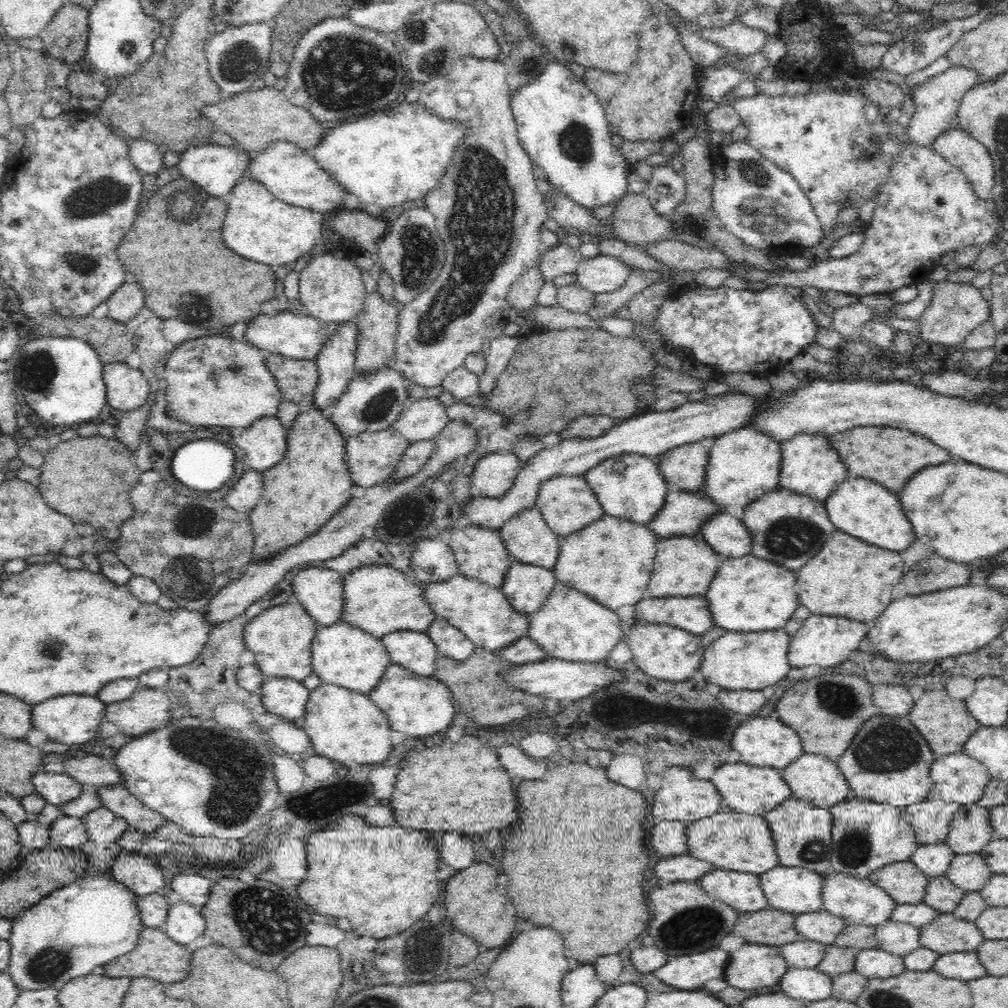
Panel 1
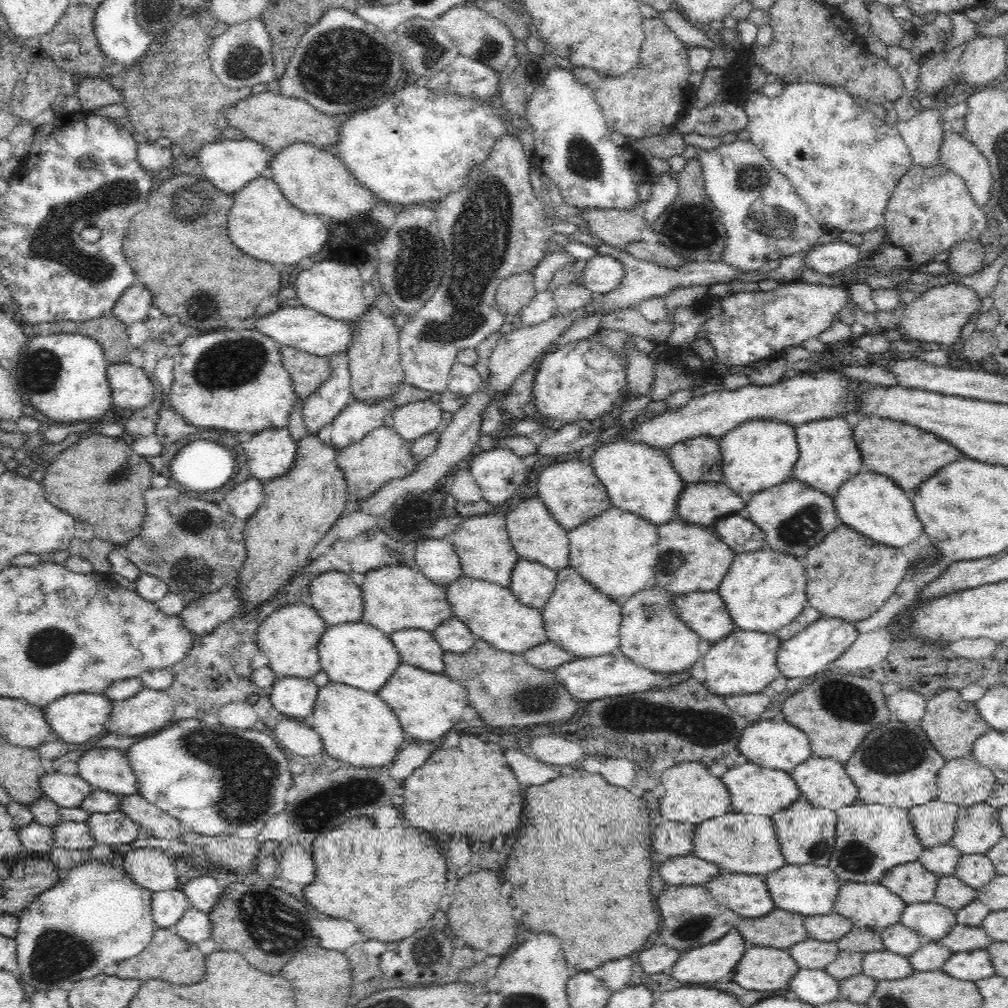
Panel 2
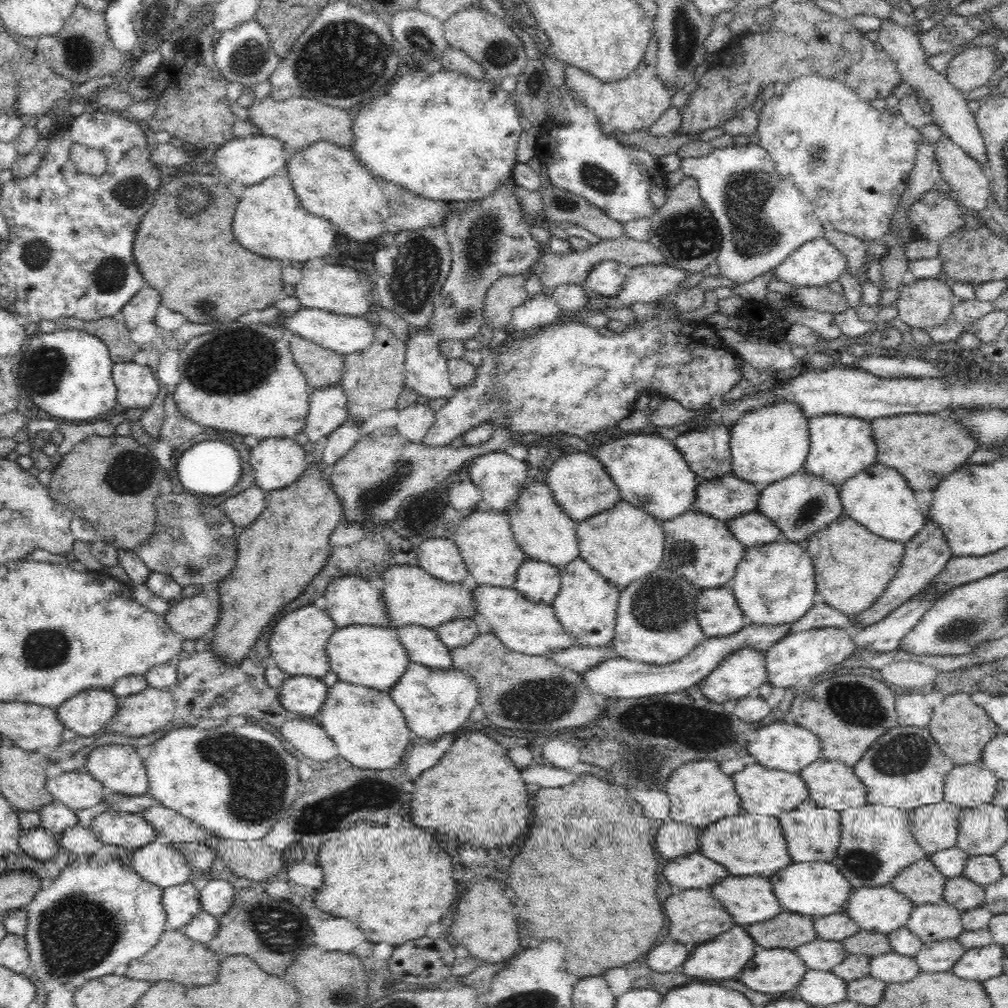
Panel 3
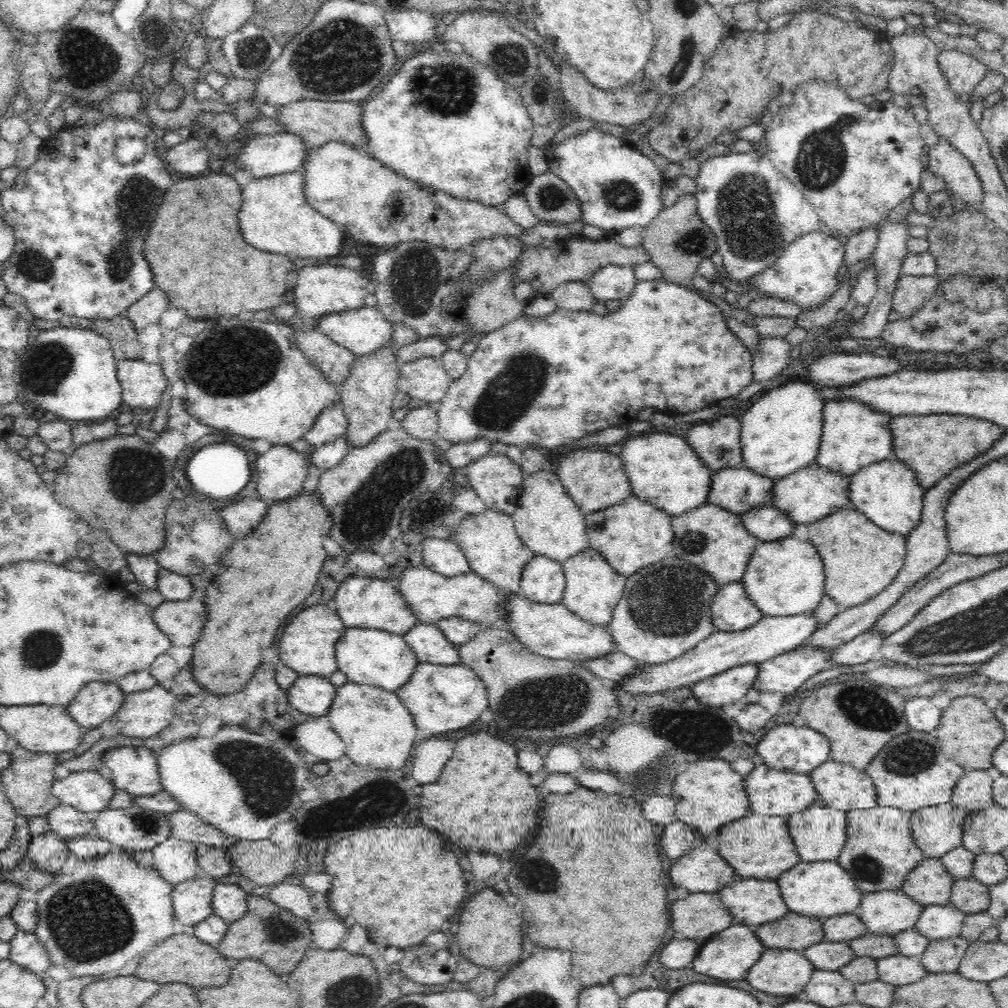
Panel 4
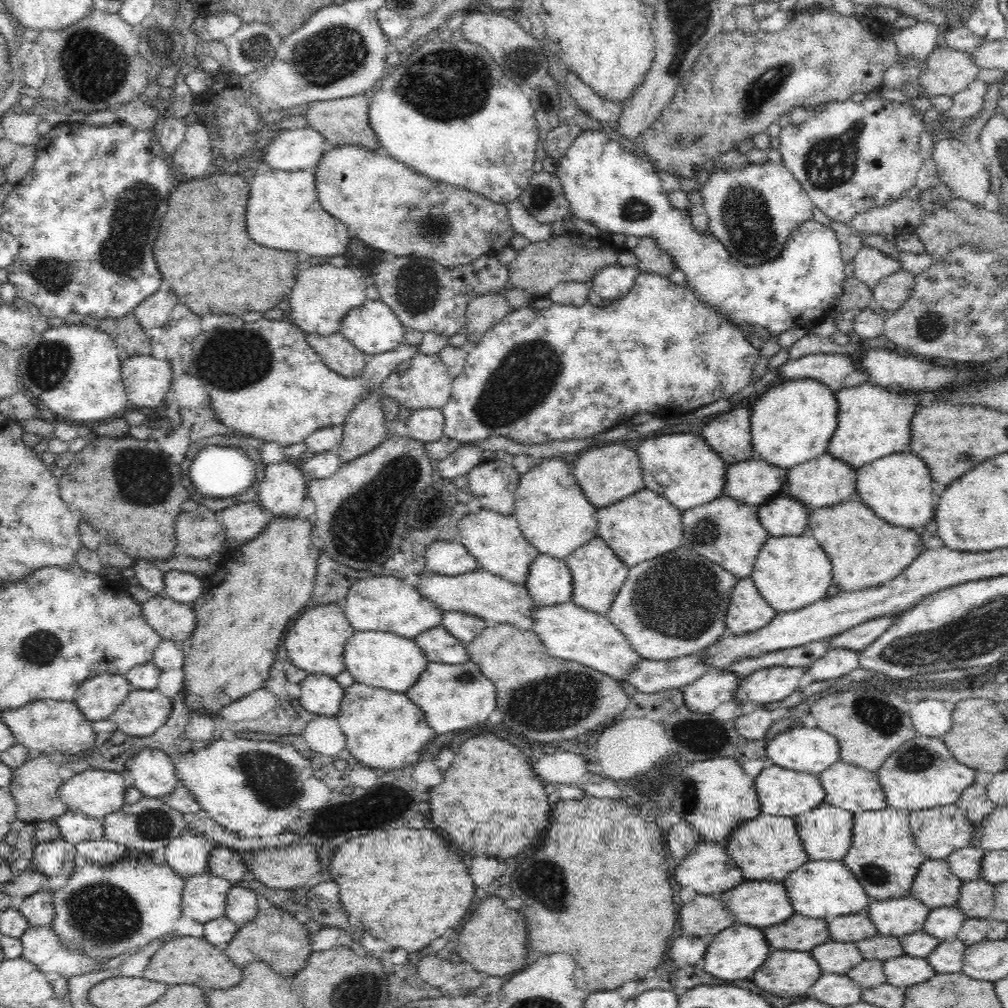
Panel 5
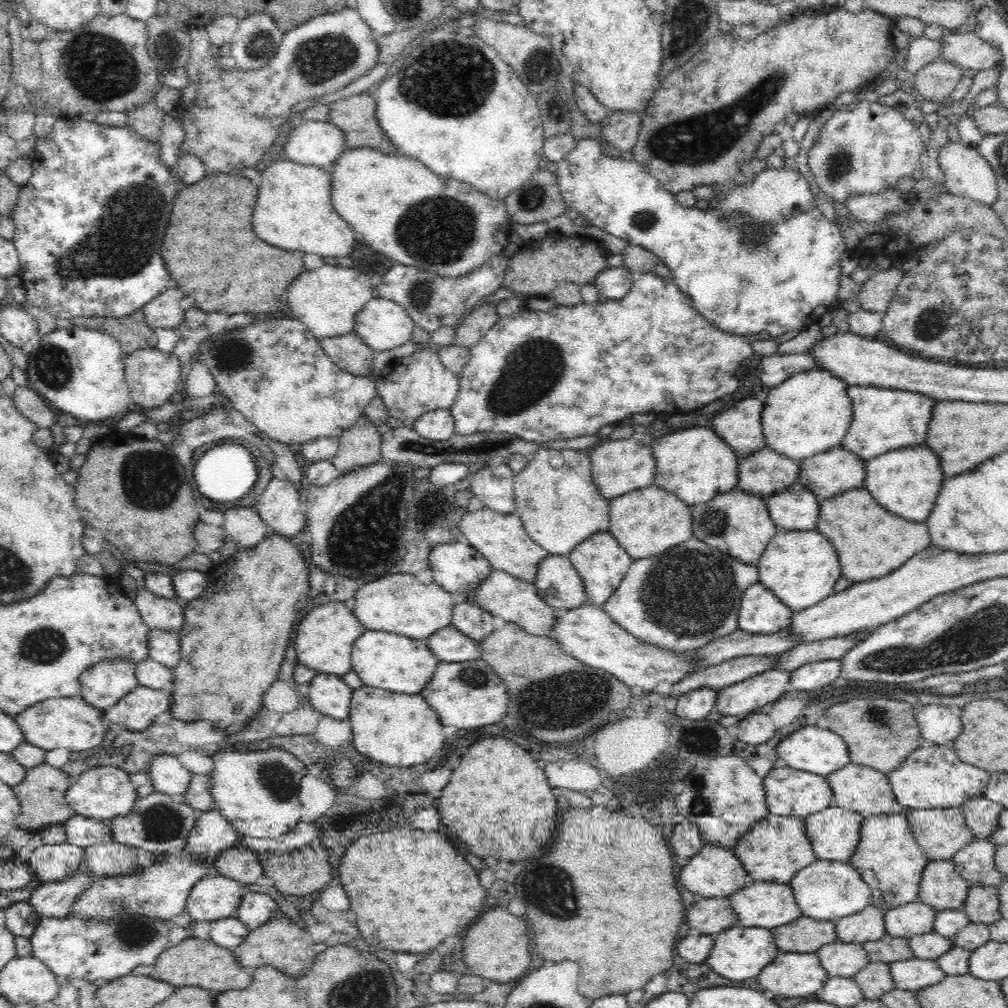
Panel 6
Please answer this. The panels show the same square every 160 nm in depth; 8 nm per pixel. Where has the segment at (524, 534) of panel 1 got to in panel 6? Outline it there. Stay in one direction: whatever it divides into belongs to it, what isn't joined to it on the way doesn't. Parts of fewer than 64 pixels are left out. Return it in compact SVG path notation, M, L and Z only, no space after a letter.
M591 448L586 449L544 449L530 457L530 462L515 475L515 513L521 518L528 536L535 540L550 555L568 557L568 554L584 540L598 532L608 530L610 500L604 498L593 482L590 461Z

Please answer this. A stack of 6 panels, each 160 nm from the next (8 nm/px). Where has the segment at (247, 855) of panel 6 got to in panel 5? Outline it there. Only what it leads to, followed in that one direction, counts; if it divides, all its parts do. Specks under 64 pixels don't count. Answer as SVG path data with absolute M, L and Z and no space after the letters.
M220 845L210 851L207 868L213 875L232 883L242 880L242 876L249 870L240 852Z

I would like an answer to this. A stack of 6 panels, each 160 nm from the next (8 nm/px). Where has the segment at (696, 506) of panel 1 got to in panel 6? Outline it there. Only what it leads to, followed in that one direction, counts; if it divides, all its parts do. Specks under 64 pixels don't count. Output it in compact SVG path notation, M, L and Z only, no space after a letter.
M768 446L761 448L758 452L753 452L750 455L751 456L742 459L740 464L738 464L737 489L768 499L774 493L782 492L787 486L798 481L800 462L788 459L788 457L778 454Z

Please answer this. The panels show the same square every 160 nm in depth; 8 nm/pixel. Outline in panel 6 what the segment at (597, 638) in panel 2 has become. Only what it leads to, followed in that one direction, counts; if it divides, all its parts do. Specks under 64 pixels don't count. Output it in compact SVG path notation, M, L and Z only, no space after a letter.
M608 531L598 532L594 536L590 536L588 540L580 542L568 554L568 558L583 580L587 604L595 607L600 604L604 605L606 600L612 596L633 563L632 557Z

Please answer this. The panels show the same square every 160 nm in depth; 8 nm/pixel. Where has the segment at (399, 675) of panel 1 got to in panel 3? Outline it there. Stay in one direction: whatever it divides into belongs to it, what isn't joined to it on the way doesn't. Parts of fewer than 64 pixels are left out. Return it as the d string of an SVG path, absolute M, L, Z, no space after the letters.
M412 661L398 684L394 684L394 688L388 692L404 713L410 730L426 740L436 740L448 732L458 730L468 720L472 708L479 703L479 687L471 675L452 667L424 667Z

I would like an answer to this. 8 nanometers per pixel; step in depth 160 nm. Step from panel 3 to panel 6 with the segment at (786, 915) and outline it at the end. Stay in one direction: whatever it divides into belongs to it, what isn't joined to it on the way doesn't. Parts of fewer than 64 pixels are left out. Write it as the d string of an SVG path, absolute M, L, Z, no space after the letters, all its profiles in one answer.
M806 916L774 928L772 934L778 948L786 952L814 953L824 944L838 940L833 921L812 920Z

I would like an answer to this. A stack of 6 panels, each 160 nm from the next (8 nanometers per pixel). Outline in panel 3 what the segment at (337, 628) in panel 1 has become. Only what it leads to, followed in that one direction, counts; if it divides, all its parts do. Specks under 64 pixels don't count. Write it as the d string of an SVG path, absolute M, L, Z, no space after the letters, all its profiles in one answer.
M352 625L337 628L328 639L325 651L330 669L341 682L356 684L378 691L389 691L406 672L410 658L398 640L397 629L372 625Z

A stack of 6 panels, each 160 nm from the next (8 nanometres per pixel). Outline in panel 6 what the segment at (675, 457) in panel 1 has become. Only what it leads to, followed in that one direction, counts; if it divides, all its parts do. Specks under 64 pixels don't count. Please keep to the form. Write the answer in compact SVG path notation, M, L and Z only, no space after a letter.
M750 397L740 399L724 414L714 418L714 432L728 444L734 451L736 457L741 460L745 457L751 456L753 452L758 452L761 448L767 446L765 443L765 436L763 435L763 428L761 423L761 414L763 411L763 402Z

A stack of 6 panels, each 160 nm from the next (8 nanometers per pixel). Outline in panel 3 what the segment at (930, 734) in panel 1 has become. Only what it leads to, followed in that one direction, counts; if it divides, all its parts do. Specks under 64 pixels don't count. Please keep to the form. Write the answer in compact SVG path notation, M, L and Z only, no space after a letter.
M966 692L946 696L941 704L933 708L931 719L928 724L930 733L942 752L947 754L956 765L982 764L984 745L1000 731L982 705L976 704Z

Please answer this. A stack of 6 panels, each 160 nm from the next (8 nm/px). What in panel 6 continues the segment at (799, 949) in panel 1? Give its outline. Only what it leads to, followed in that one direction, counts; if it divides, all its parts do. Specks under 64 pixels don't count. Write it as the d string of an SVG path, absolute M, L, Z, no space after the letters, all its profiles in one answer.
M836 940L824 944L816 953L830 977L853 977L870 962L863 943L842 943Z

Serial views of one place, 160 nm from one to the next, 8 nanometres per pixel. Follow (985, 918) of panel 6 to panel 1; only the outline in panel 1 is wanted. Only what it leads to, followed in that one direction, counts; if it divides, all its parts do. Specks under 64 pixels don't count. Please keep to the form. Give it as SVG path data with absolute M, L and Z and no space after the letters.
M940 875L929 879L922 902L942 913L952 913L965 894L948 877Z

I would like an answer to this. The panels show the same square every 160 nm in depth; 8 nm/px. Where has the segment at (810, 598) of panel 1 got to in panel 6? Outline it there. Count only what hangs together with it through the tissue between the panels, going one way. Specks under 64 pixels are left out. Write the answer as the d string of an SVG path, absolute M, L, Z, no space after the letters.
M864 486L821 500L816 530L836 549L841 576L854 583L886 576L931 544L926 522L900 518L873 499Z

